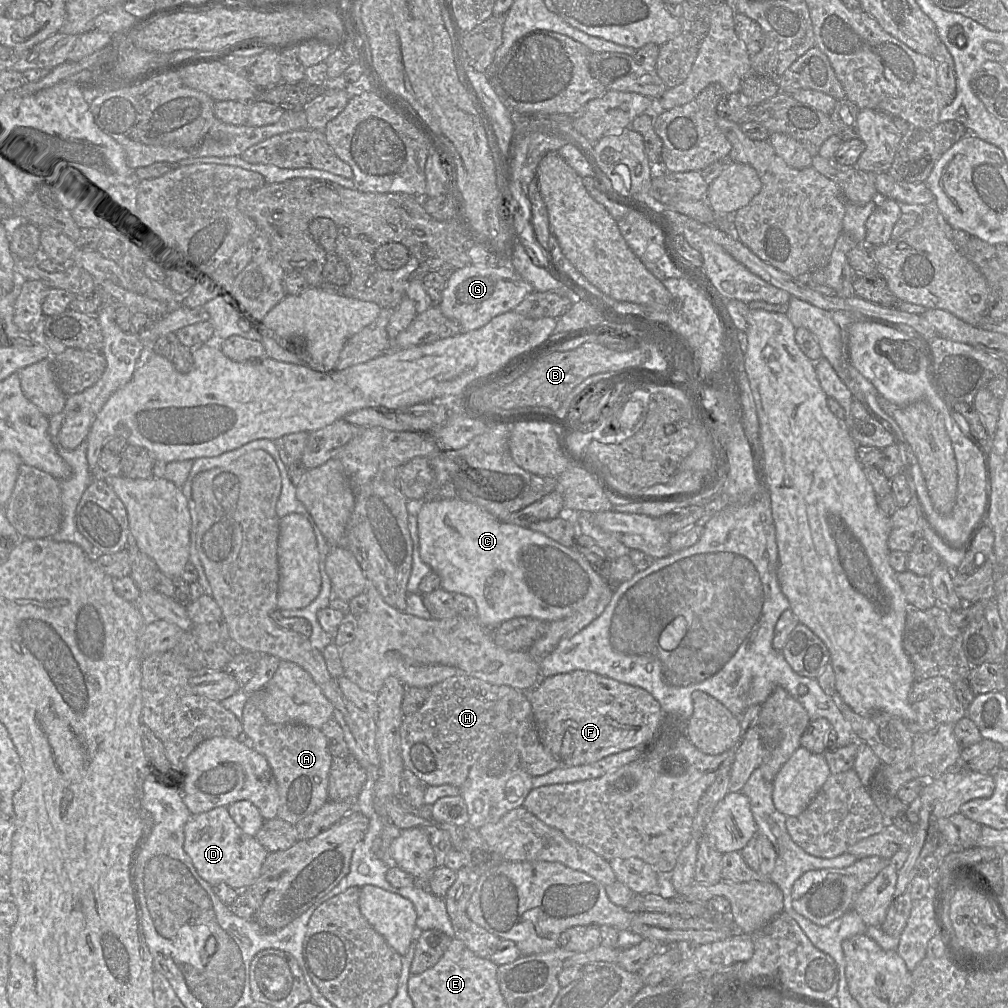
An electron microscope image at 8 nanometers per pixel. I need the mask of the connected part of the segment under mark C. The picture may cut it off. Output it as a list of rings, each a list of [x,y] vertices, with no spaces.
[[[456,499],[422,501],[418,504],[416,519],[421,560],[431,568],[432,572],[440,577],[441,589],[452,594],[463,594],[471,597],[475,601],[477,606],[476,618],[487,629],[494,629],[501,623],[517,617],[531,617],[545,622],[551,622],[570,616],[579,609],[583,609],[590,602],[596,601],[607,588],[611,587],[609,579],[597,574],[592,569],[591,564],[576,548],[563,546],[544,534],[530,530],[529,528],[501,521],[477,504]]]

